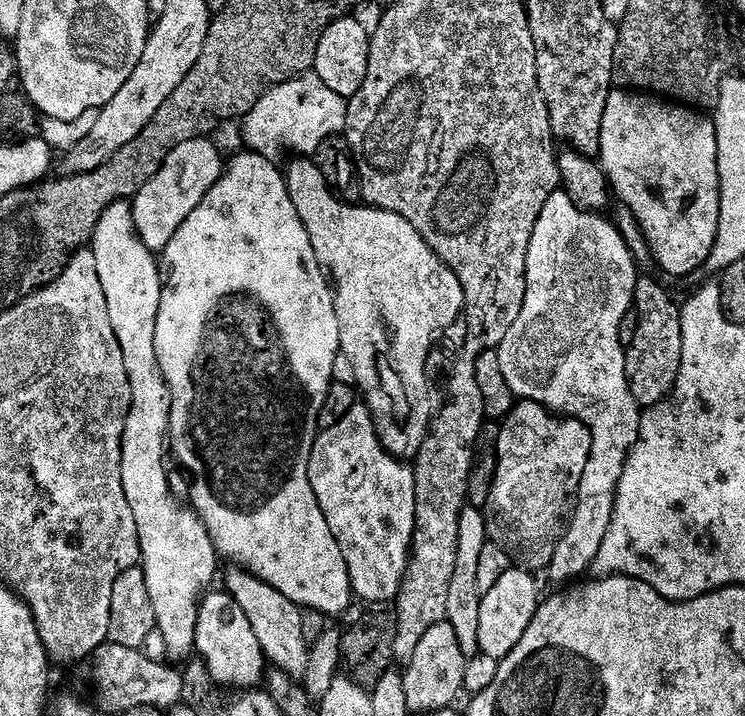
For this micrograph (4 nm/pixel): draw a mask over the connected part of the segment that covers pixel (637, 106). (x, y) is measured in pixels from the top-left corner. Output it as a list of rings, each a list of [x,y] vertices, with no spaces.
[[[614,90],[606,98],[606,110],[602,114],[602,142],[598,163],[608,176],[611,191],[621,196],[623,207],[632,211],[634,218],[640,223],[652,259],[664,272],[672,276],[688,276],[707,265],[710,254],[714,250],[714,242],[720,229],[720,175],[718,174],[718,142],[716,141],[716,122],[711,115],[675,102],[669,102],[661,97],[637,92],[635,90]]]

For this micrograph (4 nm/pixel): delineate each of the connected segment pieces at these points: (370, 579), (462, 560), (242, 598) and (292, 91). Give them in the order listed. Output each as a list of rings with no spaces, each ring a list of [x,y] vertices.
[[[357,402],[337,424],[323,429],[317,435],[310,454],[308,477],[310,478],[310,486],[314,490],[314,498],[318,500],[318,506],[322,508],[322,514],[326,514],[326,526],[330,526],[330,534],[334,534],[334,538],[342,550],[342,558],[346,558],[353,593],[359,599],[361,596],[362,599],[369,600],[372,604],[384,604],[387,600],[388,603],[395,601],[396,597],[400,595],[400,588],[404,584],[404,575],[408,569],[408,557],[412,551],[412,535],[415,530],[415,474],[411,463],[390,455],[384,449],[376,433],[376,427],[372,421],[372,411],[369,410],[367,403]]]
[[[465,507],[456,525],[458,550],[456,551],[454,578],[450,578],[450,594],[446,594],[446,622],[454,630],[460,651],[468,658],[480,652],[478,614],[480,613],[482,585],[478,582],[478,558],[482,558],[482,550],[489,540],[485,513],[478,508]]]
[[[233,567],[232,573],[225,578],[223,587],[229,596],[242,606],[246,618],[250,621],[250,630],[254,630],[254,638],[258,638],[258,648],[265,657],[273,661],[275,667],[296,674],[308,667],[308,645],[302,638],[302,609],[299,604],[290,602],[274,586],[262,582],[258,577],[250,575],[242,568]]]
[[[313,71],[296,76],[293,80],[278,84],[272,89],[267,89],[252,110],[243,117],[245,147],[256,152],[268,160],[277,161],[278,157],[291,150],[294,156],[312,156],[336,134],[344,132],[346,118],[348,117],[348,103],[343,96],[334,95],[326,82],[318,78]]]

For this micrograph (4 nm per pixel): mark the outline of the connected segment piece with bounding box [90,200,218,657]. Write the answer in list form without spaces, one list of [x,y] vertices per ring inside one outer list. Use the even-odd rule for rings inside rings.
[[[128,200],[114,202],[104,211],[102,218],[98,218],[90,251],[94,254],[94,262],[98,262],[98,282],[102,282],[102,294],[106,294],[110,326],[114,326],[114,338],[118,338],[122,350],[126,374],[129,375],[129,392],[132,395],[122,442],[122,490],[126,490],[126,502],[130,502],[130,510],[134,510],[134,522],[138,522],[140,558],[146,578],[146,590],[150,590],[150,602],[154,602],[156,632],[174,655],[187,657],[187,652],[191,653],[196,646],[196,623],[200,613],[200,602],[205,593],[213,587],[212,579],[216,576],[218,557],[210,534],[196,511],[190,506],[184,505],[183,508],[179,498],[172,493],[172,484],[168,481],[168,468],[164,465],[172,395],[160,369],[154,342],[158,326],[158,306],[162,298],[162,268],[157,257],[137,236],[132,206]]]

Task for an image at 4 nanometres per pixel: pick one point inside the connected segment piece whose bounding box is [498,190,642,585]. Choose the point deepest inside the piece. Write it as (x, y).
(563, 353)

